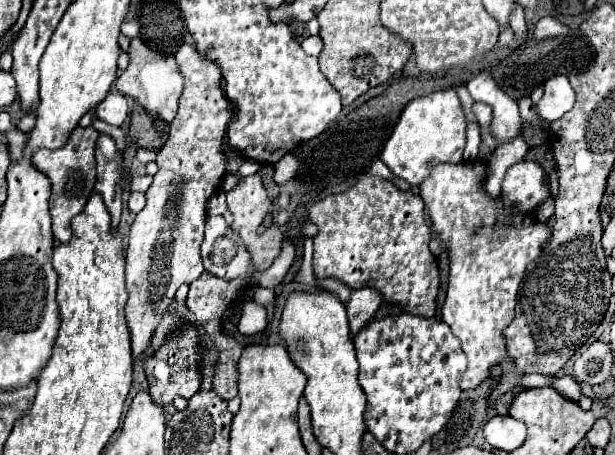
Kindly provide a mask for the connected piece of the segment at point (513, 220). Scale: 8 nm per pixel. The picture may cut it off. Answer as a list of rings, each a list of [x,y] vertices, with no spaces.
[[[478,160],[460,162],[460,164],[440,164],[432,170],[432,174],[418,186],[420,196],[426,204],[426,214],[430,216],[438,236],[448,242],[450,252],[450,284],[446,302],[442,308],[442,320],[452,328],[454,336],[460,340],[462,352],[468,358],[468,366],[460,376],[460,388],[470,390],[480,386],[490,368],[496,366],[506,356],[506,344],[502,330],[512,322],[518,286],[524,278],[526,266],[540,256],[542,246],[550,234],[550,228],[542,222],[536,222],[530,214],[510,214],[504,220],[504,206],[502,198],[490,200],[484,192],[484,180],[487,175],[487,164]]]

